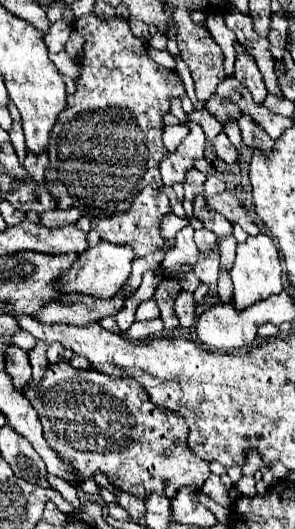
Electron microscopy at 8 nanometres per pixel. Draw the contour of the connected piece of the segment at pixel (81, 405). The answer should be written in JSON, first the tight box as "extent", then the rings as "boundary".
{"extent":[23,361,211,501],"boundary":[[[59,361],[49,365],[47,373],[43,375],[37,387],[25,387],[23,395],[31,401],[33,409],[37,411],[37,417],[45,431],[45,439],[51,445],[51,449],[57,451],[57,455],[65,463],[69,463],[77,471],[77,475],[81,475],[81,479],[89,479],[95,473],[107,475],[117,495],[125,491],[143,501],[145,495],[157,491],[173,499],[173,495],[177,495],[179,487],[183,485],[201,489],[201,485],[211,473],[207,461],[189,453],[187,447],[189,427],[185,419],[181,419],[171,411],[161,411],[161,407],[154,406],[146,390],[135,379],[113,379],[99,371],[75,369],[67,361]]]}

